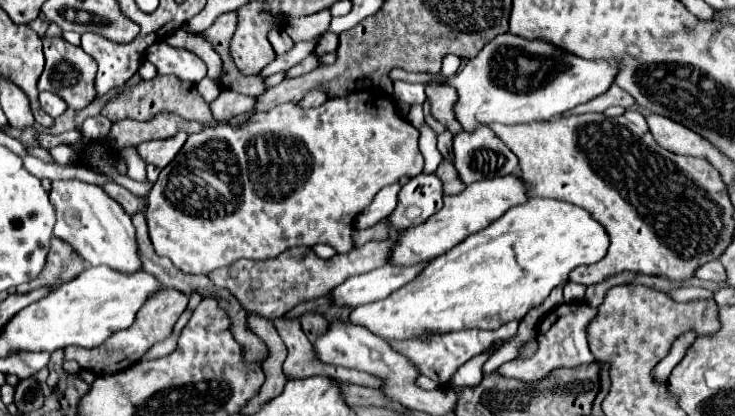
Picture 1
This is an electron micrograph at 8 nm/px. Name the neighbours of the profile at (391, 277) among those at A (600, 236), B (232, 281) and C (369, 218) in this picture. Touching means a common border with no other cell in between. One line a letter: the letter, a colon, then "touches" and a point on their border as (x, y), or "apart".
A: touches (391, 292)
B: touches (357, 274)
C: apart

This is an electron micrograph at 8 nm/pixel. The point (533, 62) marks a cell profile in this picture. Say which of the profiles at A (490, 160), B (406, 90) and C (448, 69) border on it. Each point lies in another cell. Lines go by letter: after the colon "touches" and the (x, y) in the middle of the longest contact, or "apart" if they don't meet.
A: touches (475, 128)
B: touches (410, 82)
C: touches (447, 76)

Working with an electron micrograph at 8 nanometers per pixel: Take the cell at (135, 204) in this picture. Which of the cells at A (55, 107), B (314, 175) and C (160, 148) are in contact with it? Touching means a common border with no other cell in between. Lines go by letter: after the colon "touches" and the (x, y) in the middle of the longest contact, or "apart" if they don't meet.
A: apart
B: touches (146, 205)
C: apart

